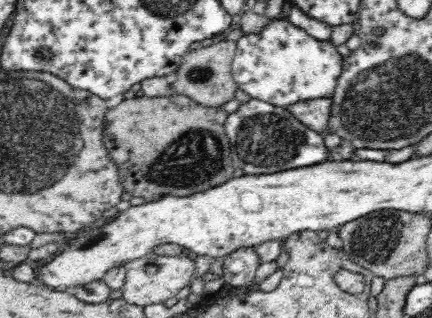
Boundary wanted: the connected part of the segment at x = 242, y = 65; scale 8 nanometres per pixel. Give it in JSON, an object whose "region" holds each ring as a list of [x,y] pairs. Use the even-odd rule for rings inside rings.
{"region":[[[282,18],[272,20],[261,32],[244,34],[236,41],[236,52],[232,62],[232,76],[239,90],[247,92],[251,98],[286,107],[294,102],[315,98],[331,98],[337,87],[344,65],[340,47],[331,40],[320,41],[307,31],[294,26]]]}

